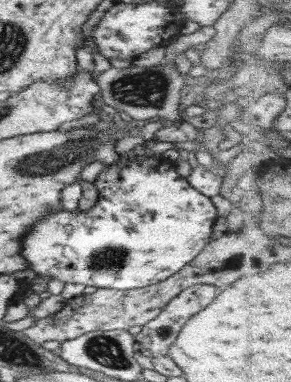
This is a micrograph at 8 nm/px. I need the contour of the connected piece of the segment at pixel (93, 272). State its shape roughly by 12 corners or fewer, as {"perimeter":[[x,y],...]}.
{"perimeter":[[162,154],[101,166],[85,211],[23,237],[37,276],[118,290],[222,222]]}

